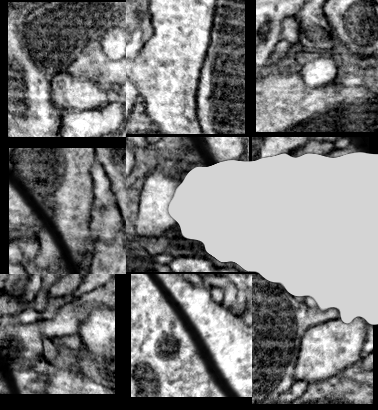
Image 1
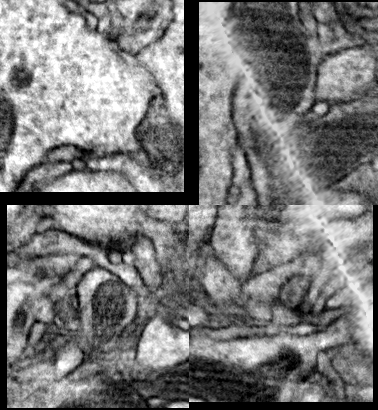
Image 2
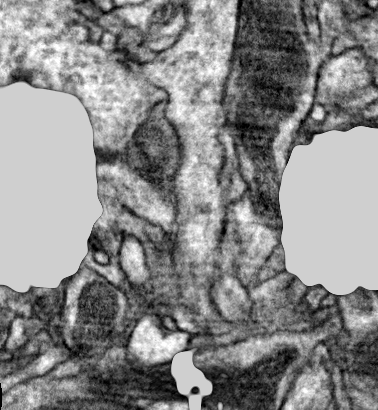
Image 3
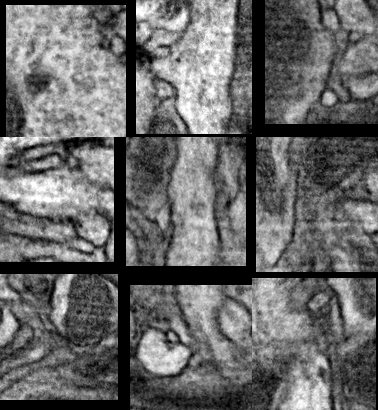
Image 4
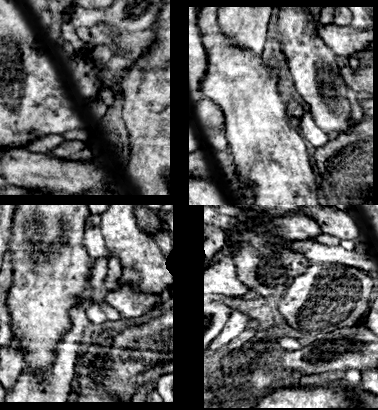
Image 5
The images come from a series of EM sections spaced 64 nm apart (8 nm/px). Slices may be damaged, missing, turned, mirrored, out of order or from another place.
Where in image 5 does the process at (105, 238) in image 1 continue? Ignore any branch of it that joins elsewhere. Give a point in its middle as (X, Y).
(12, 361)

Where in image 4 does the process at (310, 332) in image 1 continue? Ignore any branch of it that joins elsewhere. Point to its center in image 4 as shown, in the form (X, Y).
(364, 58)

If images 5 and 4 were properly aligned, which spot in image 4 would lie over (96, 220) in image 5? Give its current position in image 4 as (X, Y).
(331, 5)

